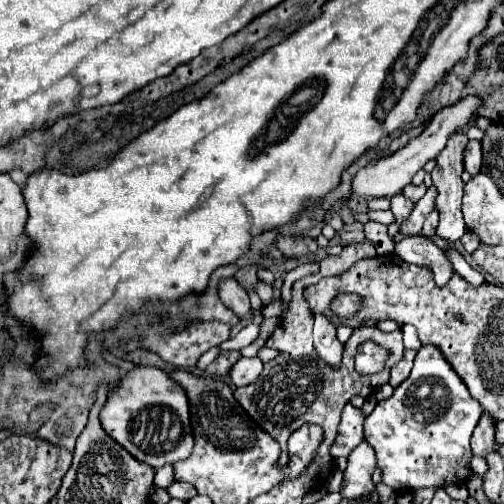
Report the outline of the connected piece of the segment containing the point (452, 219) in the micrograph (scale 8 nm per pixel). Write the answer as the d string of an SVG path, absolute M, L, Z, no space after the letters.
M464 132L454 134L454 138L450 138L450 142L446 144L446 148L436 156L436 168L432 170L432 182L438 190L438 198L436 198L436 210L440 214L440 222L436 228L436 234L448 242L456 242L466 234L466 224L460 212L460 202L462 202L462 192L464 192L464 182L462 182L462 172L464 172L464 150L468 144L468 136Z

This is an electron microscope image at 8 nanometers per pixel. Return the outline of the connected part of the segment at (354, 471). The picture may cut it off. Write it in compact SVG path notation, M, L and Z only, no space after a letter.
M362 442L348 456L348 466L344 470L344 484L340 494L344 498L360 498L374 490L372 474L376 470L376 452L368 442Z

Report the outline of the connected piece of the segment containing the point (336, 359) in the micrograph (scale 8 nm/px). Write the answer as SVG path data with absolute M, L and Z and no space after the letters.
M320 314L314 322L314 348L328 368L336 370L340 366L344 346L336 340L336 328L328 322L326 316Z

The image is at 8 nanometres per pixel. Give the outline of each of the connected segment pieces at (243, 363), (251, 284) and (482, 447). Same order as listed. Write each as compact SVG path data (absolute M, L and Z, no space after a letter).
M240 358L230 370L230 378L236 386L248 386L258 380L262 370L264 362L260 358Z
M246 266L246 268L242 268L238 274L236 274L236 280L238 280L238 284L246 290L246 292L250 292L250 290L256 290L256 286L258 286L258 276L256 276L256 266Z
M486 412L482 414L482 418L472 434L472 452L482 458L486 458L488 454L494 452L494 422Z

